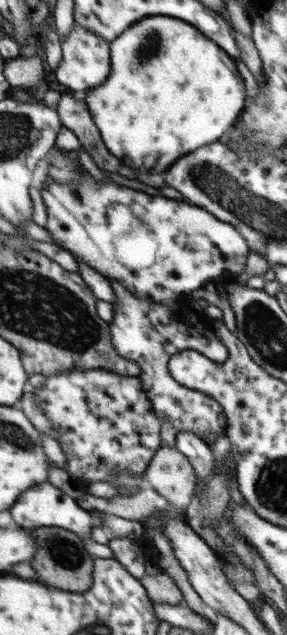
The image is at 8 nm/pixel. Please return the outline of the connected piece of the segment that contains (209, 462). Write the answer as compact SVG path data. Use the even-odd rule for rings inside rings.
M178 431L175 447L190 461L197 478L210 479L215 472L211 448L194 432Z

